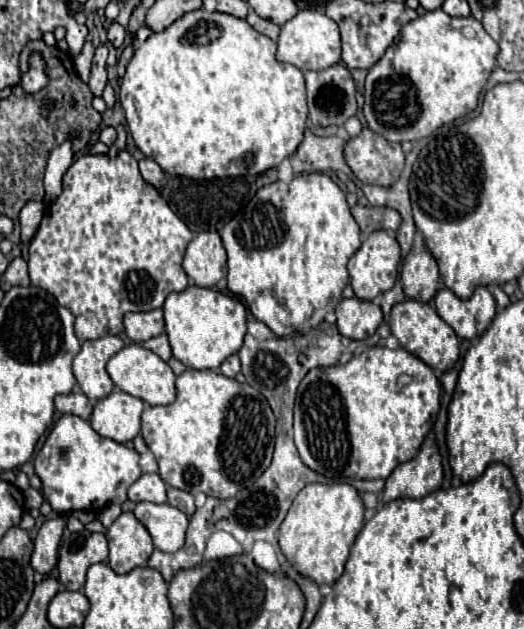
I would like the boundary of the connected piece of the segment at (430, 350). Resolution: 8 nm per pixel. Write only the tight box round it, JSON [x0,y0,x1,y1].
[390,300,460,372]

